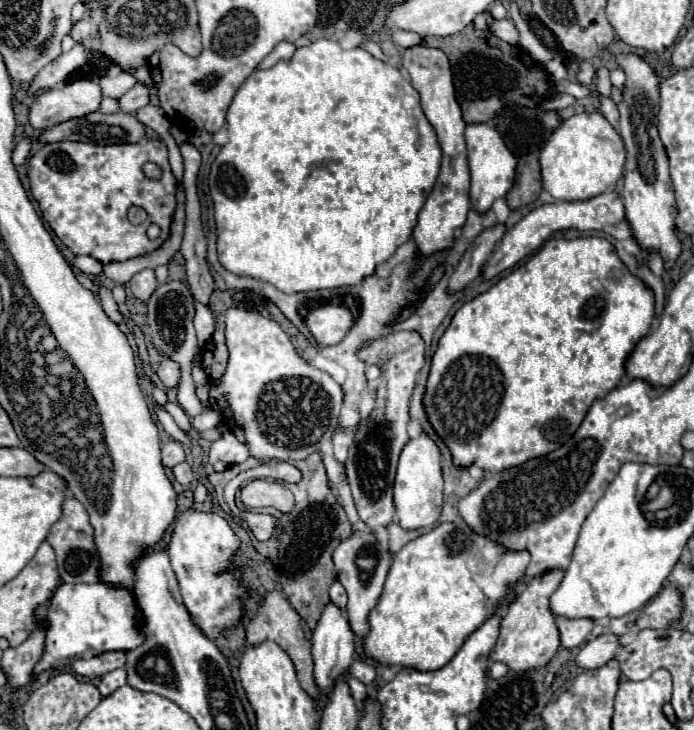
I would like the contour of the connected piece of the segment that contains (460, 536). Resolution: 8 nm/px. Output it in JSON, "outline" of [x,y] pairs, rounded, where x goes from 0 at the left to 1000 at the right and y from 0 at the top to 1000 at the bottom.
{"outline":[[[634,716],[628,725],[591,741],[568,760],[548,823],[530,842],[533,864],[522,878],[527,900],[548,911],[576,911],[602,919],[637,916],[666,886],[669,875],[709,842],[732,804],[752,796],[761,768],[764,760],[758,755],[729,755],[726,749],[683,730],[669,716],[666,722],[657,716]]]}

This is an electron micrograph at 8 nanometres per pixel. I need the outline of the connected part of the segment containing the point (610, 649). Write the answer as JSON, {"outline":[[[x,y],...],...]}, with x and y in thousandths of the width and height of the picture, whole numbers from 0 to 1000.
{"outline":[[[888,870],[856,873],[836,886],[836,895],[830,897],[830,911],[839,916],[862,916],[885,900],[888,886],[890,886]]]}

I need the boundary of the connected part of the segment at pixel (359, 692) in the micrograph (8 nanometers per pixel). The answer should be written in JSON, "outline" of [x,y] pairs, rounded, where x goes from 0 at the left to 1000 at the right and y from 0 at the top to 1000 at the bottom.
{"outline":[[[501,927],[501,936],[504,936],[504,947],[507,947],[507,955],[510,955],[510,960],[516,960],[519,966],[530,958],[530,947],[527,947],[527,938],[524,936],[519,936],[516,930],[504,930]]]}

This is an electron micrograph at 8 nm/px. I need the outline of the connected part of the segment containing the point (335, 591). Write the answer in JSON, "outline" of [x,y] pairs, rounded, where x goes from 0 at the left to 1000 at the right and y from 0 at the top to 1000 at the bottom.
{"outline":[[[484,796],[484,799],[476,804],[476,823],[484,826],[490,834],[499,832],[499,807],[490,801],[490,796]]]}

